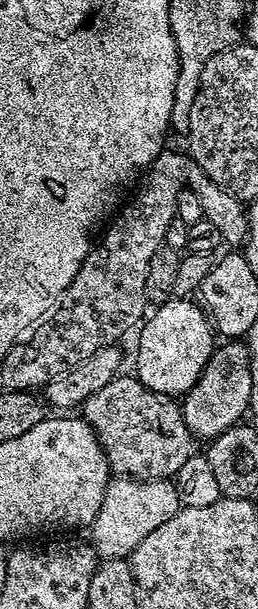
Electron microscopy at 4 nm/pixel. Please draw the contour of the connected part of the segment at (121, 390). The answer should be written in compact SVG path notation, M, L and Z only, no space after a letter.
M119 375L96 391L96 395L88 395L88 399L80 406L81 416L92 427L100 447L104 451L106 461L110 464L111 474L120 477L135 477L138 481L161 481L173 479L176 471L180 471L182 464L188 458L195 456L196 438L192 431L188 431L188 423L184 423L182 406L175 398L160 395L144 383L140 383L137 376Z

